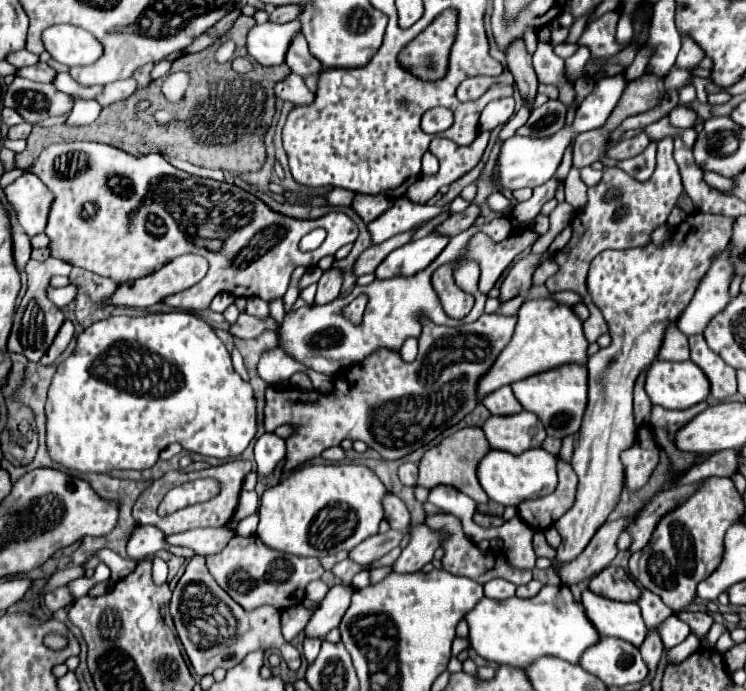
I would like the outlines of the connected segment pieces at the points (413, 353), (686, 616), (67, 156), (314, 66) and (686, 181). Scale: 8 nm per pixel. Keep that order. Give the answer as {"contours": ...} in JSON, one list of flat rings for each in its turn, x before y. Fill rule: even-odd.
{"contours":[[[407,339,405,345,399,350,399,355,403,361,415,361,418,354,417,339]],[[681,611,681,613,677,613,677,617,679,619,683,619,689,627,691,627,691,631,701,639,701,647,703,647,703,639,707,637,707,633,709,633,709,629,711,629,711,625,713,625,713,619,711,619,711,615,707,615,707,613,689,613,689,611]],[[89,141,59,143,47,147,25,169,25,173,39,175,39,179,55,195,45,227,51,257,71,263,73,267,87,269,91,273,111,277,117,283,123,283,129,277,149,275,179,255,197,253,209,261,209,271,203,281,209,283,209,305,213,297,219,293,229,293,233,297,261,297,267,303,275,301,283,297,285,291,289,289,291,273,295,267,303,265,311,269,317,265,321,257,335,255,337,249,357,239,357,225,345,213,329,213,315,221,291,219,271,211,249,191,243,191,229,183,193,177,185,171,175,169,157,153,135,157,117,147,101,143],[317,227,323,227,327,231,325,241,315,251,301,253,299,251,301,237]],[[299,33,295,35,295,41,291,41,291,47,287,49,287,61,289,69,301,77,317,77,323,71,323,65,309,53,305,37]],[[673,137,673,139,675,139,673,157,675,157,679,171,681,171,683,191,693,199,695,209,701,213,727,215,727,195,705,183,703,171,693,159,693,151,683,145,681,137]]]}

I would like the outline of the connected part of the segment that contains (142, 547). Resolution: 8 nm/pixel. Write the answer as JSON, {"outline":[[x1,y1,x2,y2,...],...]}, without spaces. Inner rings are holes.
{"outline":[[151,525,135,527,135,531,129,539,129,545,127,545,127,553,135,563,139,563,141,559,145,559,161,549,167,553,173,553,177,557,183,557,183,559,191,559,195,555,195,551,191,551,191,549,169,545,163,537,163,531,159,531,157,527,151,527]]}

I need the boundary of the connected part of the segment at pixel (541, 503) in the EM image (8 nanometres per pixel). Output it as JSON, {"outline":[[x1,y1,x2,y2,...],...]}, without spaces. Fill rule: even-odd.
{"outline":[[557,455,557,473,559,473,559,485,551,495,517,505,519,517,535,531,545,531,553,527,553,523,561,515,565,515,565,511,569,511,575,503,577,475,573,467,561,459,561,455]]}

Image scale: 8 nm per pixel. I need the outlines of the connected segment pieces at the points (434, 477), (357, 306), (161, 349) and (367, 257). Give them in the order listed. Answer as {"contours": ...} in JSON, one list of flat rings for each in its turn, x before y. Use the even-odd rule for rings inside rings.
{"contours":[[[465,427,465,429,455,431,453,435,445,437,439,445,435,445,423,453,423,457,419,461,419,479,417,479,415,487,433,489,437,485,451,485,451,487,457,487,461,493,469,495,475,503,487,503,489,497,485,495,483,487,479,485,475,469,489,449,491,449,489,441,485,439,485,433,479,427]],[[359,295,357,299,353,299,347,307,345,307,345,317,353,323,359,323,361,321,361,309,365,309,365,295]],[[171,311,171,313,153,313,145,317,107,317,103,321,93,323,87,327,79,337,77,337,77,347,75,351,57,365,57,371,53,375,51,387,49,387,49,399,47,399,47,449,49,455,59,461,61,465,85,473,105,473,113,469,135,469,143,471,149,469,157,463,159,453,171,445,171,443,181,443,181,447,189,453,199,453,205,457,217,457,217,459,227,459,227,457,239,457,247,445,253,441,257,433,257,401,253,387,245,383,233,369,231,365,231,353,225,349,221,339,215,335,215,331,201,319,191,313,183,311]],[[419,223,419,225,415,225,411,231,393,235,391,239,379,243,379,245,367,247,367,249,357,257,357,261,355,261,355,265,353,265,353,275,359,277,359,275,365,275,365,273,373,273,373,271,377,269,377,265,381,263,381,259,383,259,387,253,391,253,393,249,409,243,411,237,413,237,413,233,415,233,419,227,423,227,423,225,425,225,425,223]]]}

